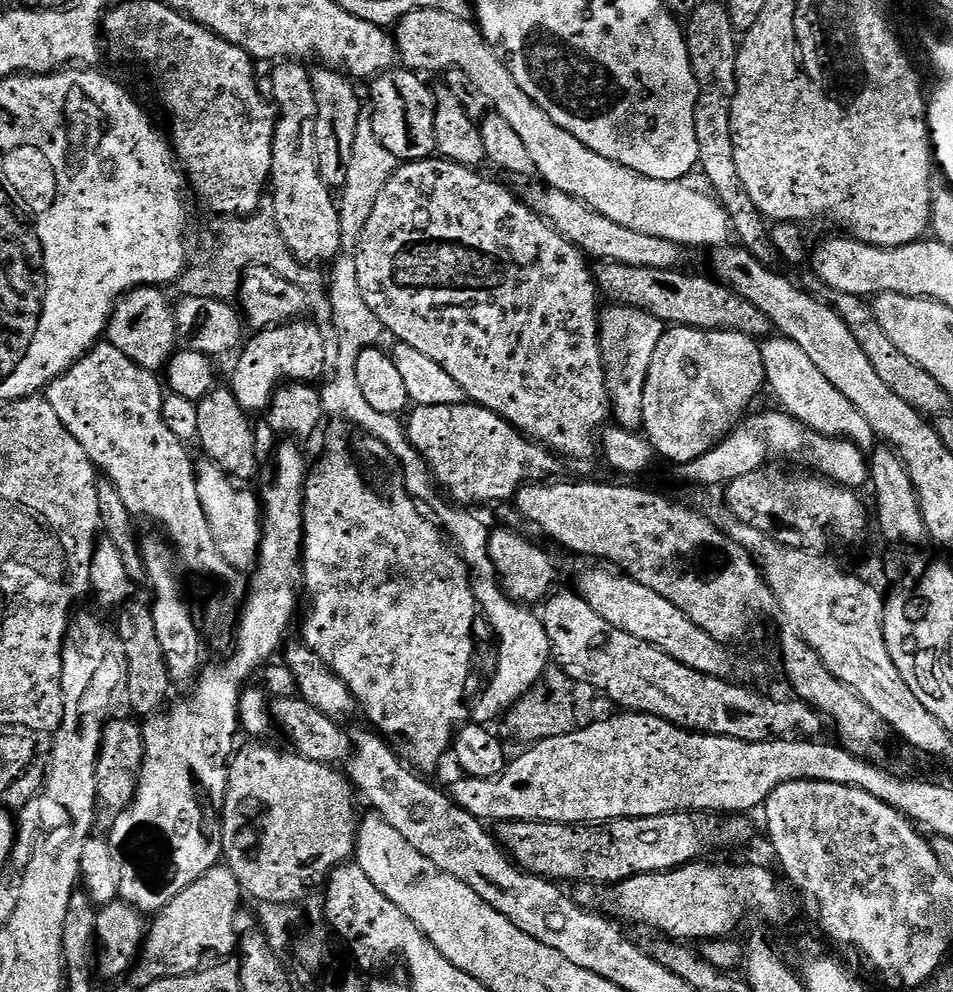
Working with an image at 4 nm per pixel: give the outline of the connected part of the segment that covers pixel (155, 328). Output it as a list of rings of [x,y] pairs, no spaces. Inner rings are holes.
[[[160,286],[132,288],[117,300],[108,316],[107,343],[112,344],[114,350],[122,350],[130,362],[148,372],[159,373],[167,369],[168,360],[178,350],[176,310],[173,301],[168,301],[164,292],[167,291]]]

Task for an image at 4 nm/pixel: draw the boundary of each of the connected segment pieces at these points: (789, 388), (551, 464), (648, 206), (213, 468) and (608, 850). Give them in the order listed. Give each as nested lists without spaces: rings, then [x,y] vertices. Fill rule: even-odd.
[[[773,334],[760,344],[762,365],[765,367],[767,387],[772,387],[776,400],[781,409],[788,415],[800,420],[807,428],[813,428],[824,436],[834,436],[842,440],[849,440],[861,449],[868,450],[877,443],[878,438],[872,433],[870,422],[818,371],[818,366],[810,362],[809,356],[787,336]]]
[[[480,404],[416,406],[407,416],[408,441],[428,463],[432,479],[460,506],[511,501],[525,484],[555,477],[562,465],[561,457],[556,453],[523,436],[514,425],[506,422],[506,418]]]
[[[416,8],[395,25],[394,39],[405,69],[417,74],[443,74],[449,68],[466,70],[474,86],[486,94],[495,113],[506,118],[506,122],[510,122],[522,138],[530,159],[534,161],[536,176],[544,179],[541,181],[547,187],[578,198],[598,214],[610,218],[610,222],[618,222],[618,226],[638,230],[638,234],[666,238],[670,243],[688,250],[711,250],[727,245],[733,239],[732,220],[719,200],[707,191],[699,192],[688,182],[679,180],[646,178],[618,162],[610,162],[610,158],[602,158],[602,154],[594,154],[590,146],[578,142],[574,134],[562,130],[562,126],[558,126],[554,118],[550,118],[550,114],[546,114],[546,110],[542,110],[542,106],[538,106],[538,102],[534,102],[534,98],[518,86],[501,53],[484,39],[471,19],[437,8]]]
[[[211,462],[197,463],[196,485],[201,508],[206,516],[210,534],[218,548],[218,554],[234,570],[251,569],[260,555],[262,531],[262,504],[248,486],[241,486],[233,477]]]
[[[676,812],[668,814],[658,814],[657,817],[624,817],[621,820],[606,821],[604,823],[587,823],[583,826],[579,824],[554,824],[550,821],[516,821],[511,820],[508,823],[501,823],[495,829],[494,835],[500,841],[505,852],[523,871],[531,872],[534,876],[542,876],[545,880],[553,882],[587,882],[589,884],[598,884],[601,886],[611,886],[620,884],[624,880],[630,879],[643,872],[673,872],[674,869],[680,868],[684,864],[693,863],[704,852],[704,848],[732,848],[735,844],[744,844],[752,836],[752,828],[748,825],[749,817],[744,814],[728,814],[723,818],[709,818],[704,814],[693,814],[692,812]]]

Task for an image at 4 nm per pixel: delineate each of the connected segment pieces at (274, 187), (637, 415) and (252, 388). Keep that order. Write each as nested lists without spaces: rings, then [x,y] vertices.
[[[280,62],[272,72],[271,99],[278,113],[276,133],[274,134],[274,162],[270,193],[274,200],[274,212],[277,224],[286,240],[286,245],[303,264],[324,266],[335,261],[340,255],[344,243],[340,229],[340,209],[337,201],[332,201],[333,189],[322,182],[322,174],[318,174],[318,142],[316,141],[316,123],[318,122],[318,106],[314,102],[314,86],[312,72],[300,62]]]
[[[608,306],[600,312],[600,348],[604,352],[604,377],[608,383],[610,412],[621,428],[643,429],[643,388],[655,347],[666,326],[649,312],[627,306]]]
[[[301,318],[286,324],[278,324],[275,328],[257,331],[253,336],[256,337],[249,344],[247,341],[235,357],[236,365],[232,368],[230,381],[234,398],[245,412],[263,413],[271,404],[276,389],[285,382],[312,384],[320,375],[325,375],[324,363],[327,362],[328,356],[330,360],[330,348],[328,352],[328,344],[324,341],[327,340],[326,333],[313,322]]]

